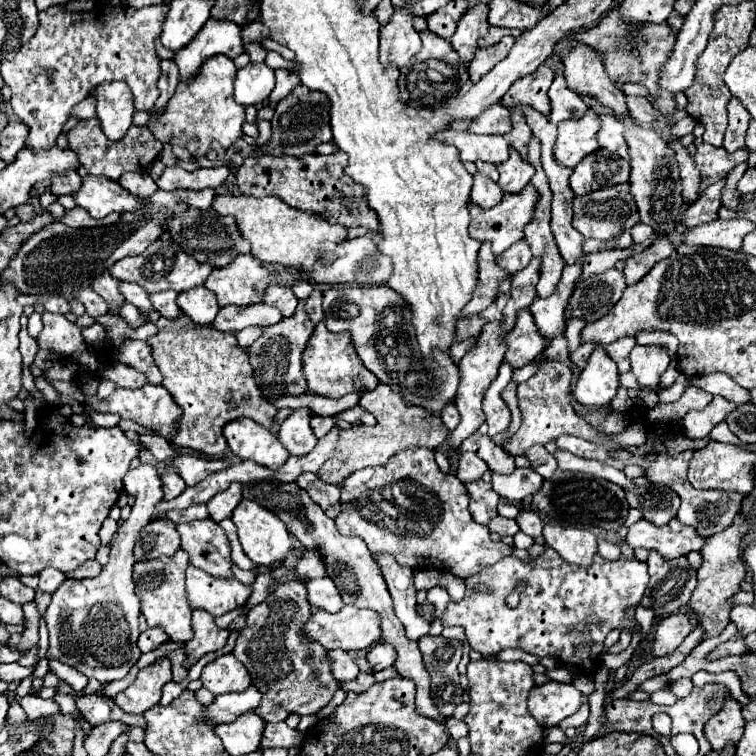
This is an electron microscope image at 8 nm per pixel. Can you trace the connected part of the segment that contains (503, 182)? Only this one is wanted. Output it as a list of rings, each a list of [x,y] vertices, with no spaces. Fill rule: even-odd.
[[[517,150],[509,152],[509,158],[505,162],[501,162],[499,166],[499,186],[503,192],[509,194],[517,194],[525,188],[525,184],[529,184],[529,180],[533,178],[535,170],[531,164],[523,162],[521,156],[517,154]]]

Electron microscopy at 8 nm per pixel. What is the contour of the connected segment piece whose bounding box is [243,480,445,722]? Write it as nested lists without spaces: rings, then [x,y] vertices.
[[[273,480],[251,482],[251,484],[245,486],[243,496],[247,500],[255,500],[257,504],[261,504],[267,510],[271,510],[273,514],[277,514],[285,522],[287,530],[303,544],[305,550],[313,550],[313,552],[317,552],[321,556],[321,560],[325,564],[325,570],[327,570],[327,576],[339,588],[345,604],[355,604],[359,608],[373,608],[373,610],[377,610],[381,614],[381,630],[383,630],[381,638],[397,648],[397,662],[395,662],[397,672],[403,678],[409,678],[409,680],[413,680],[417,684],[417,698],[415,698],[417,712],[425,714],[425,716],[439,718],[439,722],[445,722],[445,718],[441,714],[437,714],[437,708],[433,706],[433,702],[429,698],[429,672],[425,670],[419,646],[417,646],[417,642],[409,642],[405,638],[405,628],[401,626],[401,622],[397,620],[397,616],[393,612],[393,602],[391,602],[387,584],[385,584],[385,580],[381,576],[379,566],[371,558],[371,554],[367,550],[367,544],[357,536],[339,534],[335,522],[295,482],[289,482],[289,484],[273,482]]]

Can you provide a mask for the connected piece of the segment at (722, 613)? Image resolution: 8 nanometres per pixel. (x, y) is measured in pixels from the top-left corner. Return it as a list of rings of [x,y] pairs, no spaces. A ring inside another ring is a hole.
[[[737,514],[737,520],[733,520],[733,524],[729,528],[725,528],[719,534],[713,534],[705,548],[701,550],[703,554],[703,564],[701,570],[697,572],[697,588],[693,590],[693,598],[689,600],[691,610],[697,612],[701,616],[701,626],[705,628],[705,638],[709,636],[717,636],[721,634],[721,630],[727,626],[729,622],[729,610],[733,608],[731,604],[727,604],[727,598],[733,596],[735,592],[739,592],[739,584],[745,578],[745,564],[741,560],[739,548],[741,548],[741,536],[753,528],[753,520],[747,516]]]

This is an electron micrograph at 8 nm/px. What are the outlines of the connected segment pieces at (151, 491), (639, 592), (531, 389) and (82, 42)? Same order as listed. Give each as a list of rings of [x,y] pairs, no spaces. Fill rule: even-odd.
[[[139,464],[127,470],[123,478],[123,490],[135,496],[131,516],[121,522],[117,534],[111,540],[109,562],[103,566],[97,578],[65,580],[59,590],[53,592],[51,604],[45,610],[45,622],[49,630],[47,658],[55,658],[73,666],[87,678],[99,682],[115,682],[127,676],[131,666],[141,656],[137,648],[139,638],[139,598],[131,578],[133,570],[133,546],[139,530],[151,522],[153,508],[161,498],[161,472],[159,464]]]
[[[547,548],[543,556],[535,558],[533,564],[527,564],[515,556],[507,556],[507,558],[499,560],[497,564],[481,570],[481,574],[475,574],[473,578],[465,580],[467,594],[461,602],[447,604],[447,610],[443,614],[443,626],[455,626],[455,624],[463,626],[471,648],[481,652],[483,656],[493,656],[505,648],[521,648],[521,650],[525,650],[533,656],[539,656],[539,658],[557,656],[561,662],[569,664],[579,674],[593,674],[591,668],[599,664],[599,656],[605,648],[603,646],[605,636],[613,628],[629,630],[629,632],[635,630],[635,626],[623,616],[623,610],[639,604],[639,600],[643,598],[643,592],[647,588],[647,582],[649,582],[647,564],[639,562],[635,558],[627,560],[625,556],[611,562],[611,560],[605,560],[597,554],[597,558],[593,558],[593,564],[587,568],[563,562],[559,558],[559,554],[551,548]],[[521,580],[527,582],[527,588],[521,592],[519,606],[509,608],[505,604],[505,598],[515,590],[515,584],[519,584]],[[479,582],[487,586],[487,592],[477,590]]]
[[[543,360],[541,368],[535,376],[531,376],[527,382],[519,384],[517,398],[519,398],[519,410],[521,410],[521,426],[519,430],[507,440],[505,450],[511,456],[525,456],[527,448],[539,444],[545,446],[547,442],[557,440],[561,434],[573,434],[579,438],[585,438],[589,442],[603,442],[603,434],[597,432],[593,426],[589,426],[583,418],[579,418],[571,404],[569,404],[569,382],[571,382],[571,370],[561,362],[549,362]]]
[[[167,4],[145,8],[99,6],[91,12],[65,12],[53,6],[39,12],[35,36],[19,48],[17,56],[1,62],[1,74],[11,88],[11,108],[31,130],[27,148],[41,150],[55,144],[73,106],[87,98],[107,80],[123,80],[135,96],[135,110],[151,110],[159,98],[157,80],[161,76],[161,58],[155,52],[155,40],[161,34],[161,22]]]

